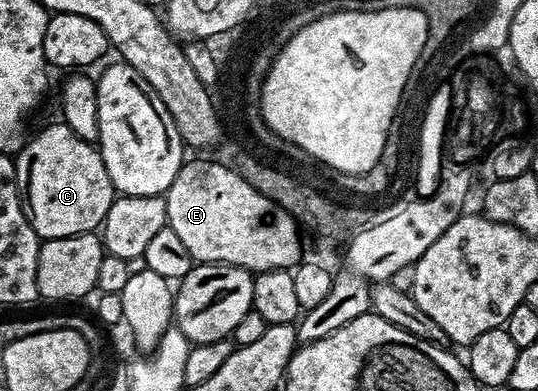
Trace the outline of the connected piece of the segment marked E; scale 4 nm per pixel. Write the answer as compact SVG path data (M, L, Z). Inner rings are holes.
M215 159L188 160L165 196L167 224L185 242L192 262L236 265L258 275L270 269L291 269L304 256L295 218L261 195L230 165Z

